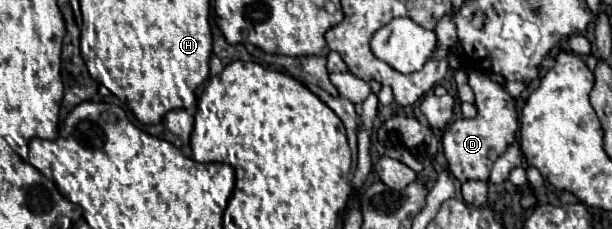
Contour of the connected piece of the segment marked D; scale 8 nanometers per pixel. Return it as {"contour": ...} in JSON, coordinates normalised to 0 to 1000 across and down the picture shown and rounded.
{"contour":[[[773,306],[766,323],[766,367],[773,384],[779,502],[776,515],[747,515],[727,568],[727,594],[724,594],[730,742],[750,795],[796,786],[802,760],[806,707],[842,620],[845,559],[848,559],[842,428],[832,419],[822,376],[815,376],[792,314],[783,314],[783,306]]]}

